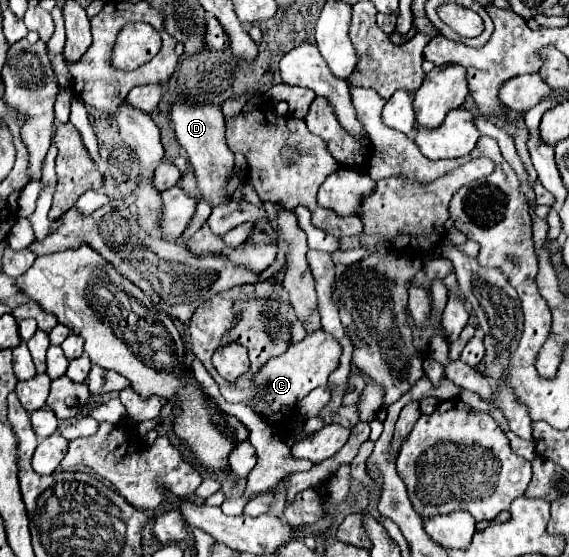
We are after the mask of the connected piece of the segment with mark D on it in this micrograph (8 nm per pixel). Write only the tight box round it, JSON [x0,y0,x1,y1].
[170,98,234,206]

